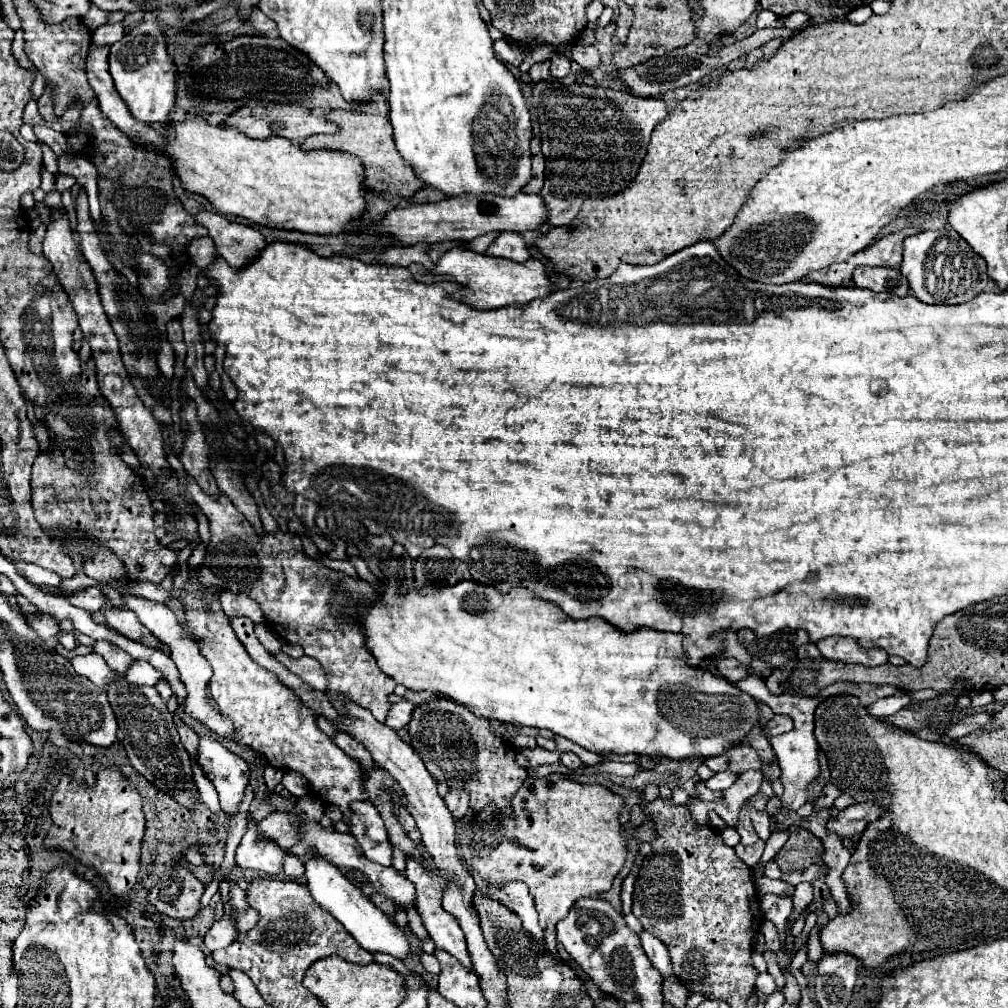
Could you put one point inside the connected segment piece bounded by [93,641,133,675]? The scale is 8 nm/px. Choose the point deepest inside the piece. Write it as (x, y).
(116, 658)

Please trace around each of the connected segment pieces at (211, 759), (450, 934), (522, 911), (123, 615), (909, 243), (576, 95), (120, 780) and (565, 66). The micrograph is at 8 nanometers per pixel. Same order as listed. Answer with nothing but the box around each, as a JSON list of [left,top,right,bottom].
[[199,735,251,815],[405,859,475,973],[485,881,545,939],[105,609,159,649],[901,229,989,305],[531,81,667,225],[45,767,145,895],[549,54,571,79]]

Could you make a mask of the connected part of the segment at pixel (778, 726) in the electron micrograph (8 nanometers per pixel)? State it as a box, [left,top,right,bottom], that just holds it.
[765,715,793,737]

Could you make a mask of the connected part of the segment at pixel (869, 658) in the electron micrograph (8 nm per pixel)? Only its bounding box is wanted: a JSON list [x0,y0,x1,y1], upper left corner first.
[815,637,889,665]

